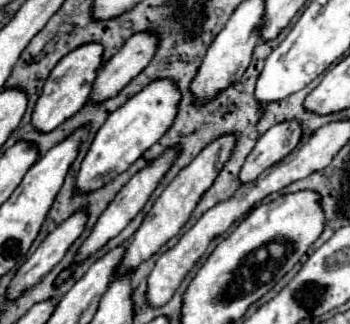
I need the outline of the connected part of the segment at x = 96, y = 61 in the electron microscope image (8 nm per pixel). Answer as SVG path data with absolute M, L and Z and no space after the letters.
M84 44L76 50L72 50L68 56L64 56L58 66L50 72L40 98L34 104L32 110L32 126L38 132L52 132L58 128L64 120L72 118L88 100L92 82L96 78L98 68L102 66L102 46L100 44Z

